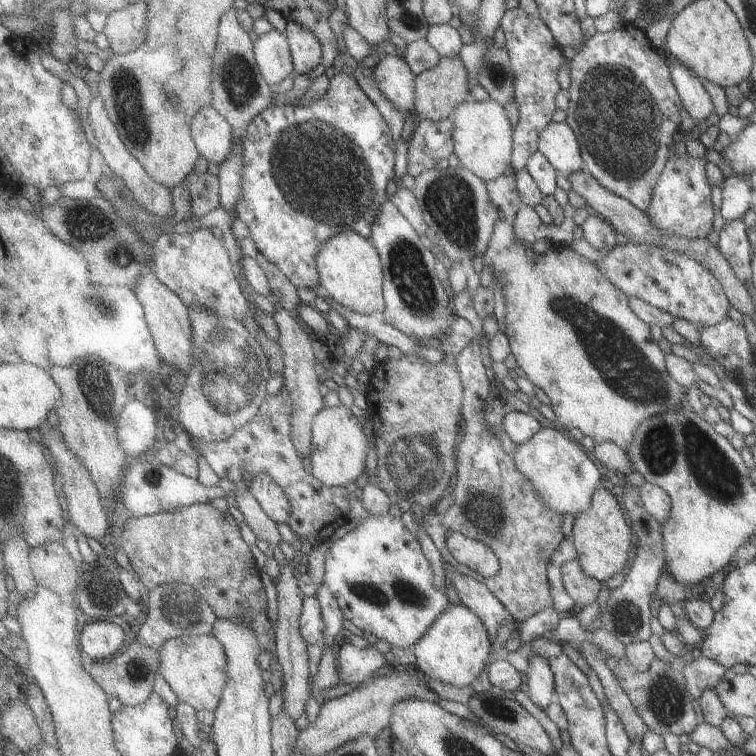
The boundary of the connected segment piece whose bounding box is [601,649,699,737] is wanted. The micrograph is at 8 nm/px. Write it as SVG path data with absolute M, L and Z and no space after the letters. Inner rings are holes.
M601 650L606 658L608 668L612 670L624 693L630 698L630 702L637 711L640 719L646 724L647 729L657 735L672 733L692 735L698 725L698 716L694 712L692 696L686 690L684 676L680 667L671 665L657 657L651 662L650 668L646 671L638 671L627 658L613 658L606 651Z

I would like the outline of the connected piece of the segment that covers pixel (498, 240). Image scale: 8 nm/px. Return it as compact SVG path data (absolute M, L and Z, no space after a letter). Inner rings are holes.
M514 173L509 176L501 175L495 180L484 180L486 184L486 192L488 192L488 200L494 204L498 212L498 220L494 224L494 230L492 230L492 236L486 253L484 254L485 265L489 264L494 268L494 276L499 277L502 280L502 293L504 296L504 310L506 310L506 316L504 316L504 322L506 322L506 328L504 328L504 334L508 338L509 348L511 354L514 355L518 367L522 368L526 373L526 379L528 379L534 386L542 389L544 393L550 398L550 405L553 412L556 414L557 423L564 429L570 431L573 428L578 428L583 435L589 436L595 442L599 443L613 443L619 448L626 451L628 444L632 442L632 436L638 427L638 424L642 423L642 420L650 418L650 416L656 416L656 414L662 414L670 408L678 408L680 402L685 399L685 392L682 390L682 386L678 385L666 372L664 366L664 352L660 349L657 342L651 337L651 327L644 324L642 320L638 320L636 314L632 314L630 306L628 306L629 297L624 292L618 292L618 288L606 280L598 266L594 264L594 261L590 261L580 254L576 254L574 250L568 248L568 245L559 246L553 245L552 248L544 254L536 254L532 251L530 246L524 246L524 244L518 244L516 242L516 236L514 236L513 223L518 213L518 210L522 208L520 196L516 190Z

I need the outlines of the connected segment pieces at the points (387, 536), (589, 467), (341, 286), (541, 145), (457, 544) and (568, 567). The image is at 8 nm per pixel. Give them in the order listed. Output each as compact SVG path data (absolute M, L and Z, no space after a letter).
M392 512L364 519L353 531L340 538L330 548L326 568L325 585L336 594L345 618L363 632L373 633L391 646L416 647L434 620L450 604L446 592L432 586L434 572L418 536L410 532L406 522Z
M543 428L533 439L518 445L516 453L511 453L518 472L532 482L542 504L562 515L575 516L578 512L586 512L586 508L590 508L592 494L602 480L598 466L580 445L580 442L568 440L556 430Z
M352 230L336 234L318 252L317 266L321 285L331 298L361 314L385 313L385 268L381 253L370 239Z
M550 122L538 134L536 148L558 174L572 174L581 171L583 159L572 128L567 122Z
M446 532L446 546L458 563L484 577L492 577L500 569L498 558L488 546L458 532Z
M577 559L564 562L561 571L564 588L577 607L583 608L598 600L602 583L586 576Z

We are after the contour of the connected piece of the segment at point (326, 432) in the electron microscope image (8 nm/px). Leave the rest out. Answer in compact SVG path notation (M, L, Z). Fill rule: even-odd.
M344 404L329 408L326 406L313 427L314 452L312 452L312 472L314 476L330 487L348 486L366 472L368 460L368 436L364 430L364 419L351 407Z

